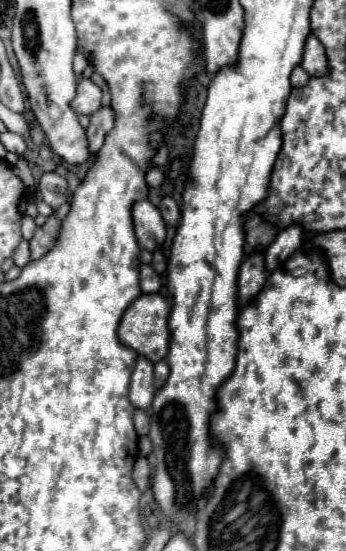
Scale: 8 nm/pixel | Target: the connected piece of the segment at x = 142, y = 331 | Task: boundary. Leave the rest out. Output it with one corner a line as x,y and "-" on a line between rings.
141,294
137,300
133,300
133,304
125,310
125,314
121,318
119,340
125,346
137,350
137,354
149,358
153,364
163,360
169,350
169,328
167,328
169,312
171,312
171,308
161,294

